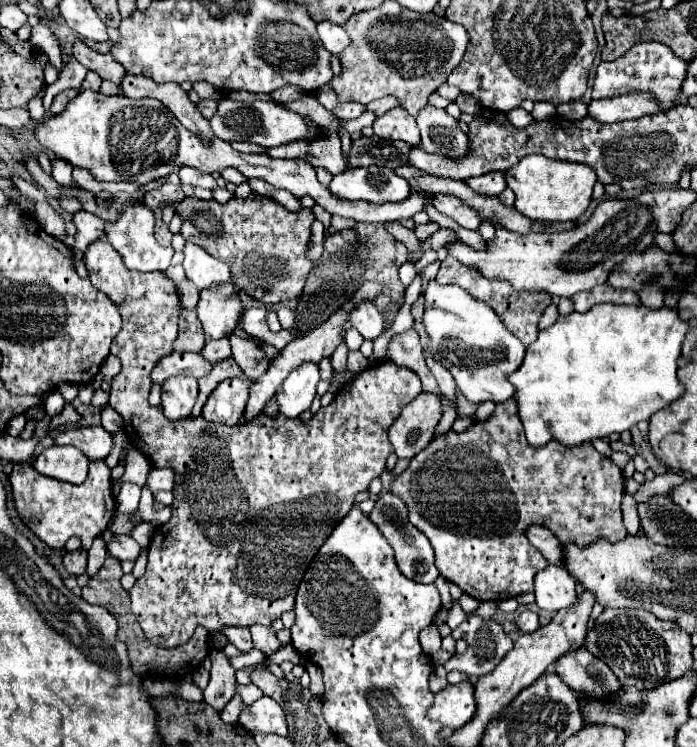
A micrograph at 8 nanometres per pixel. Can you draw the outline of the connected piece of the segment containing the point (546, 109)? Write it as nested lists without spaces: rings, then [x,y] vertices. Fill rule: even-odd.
[[[537,102],[531,114],[533,114],[535,120],[547,120],[547,118],[555,116],[555,106],[549,104],[549,102]]]

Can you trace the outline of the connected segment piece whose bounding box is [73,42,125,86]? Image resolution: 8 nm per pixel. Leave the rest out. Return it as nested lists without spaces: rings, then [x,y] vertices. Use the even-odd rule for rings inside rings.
[[[77,42],[73,46],[73,56],[87,68],[87,70],[93,70],[97,72],[103,80],[111,80],[115,82],[117,86],[121,84],[123,76],[125,76],[125,68],[115,62],[115,58],[111,54],[99,54],[95,50],[91,50],[89,46],[85,46],[83,42]]]

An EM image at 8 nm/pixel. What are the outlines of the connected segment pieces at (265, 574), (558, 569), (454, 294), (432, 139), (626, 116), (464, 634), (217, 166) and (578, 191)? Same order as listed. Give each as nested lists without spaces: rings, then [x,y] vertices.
[[[105,238],[103,240],[95,240],[95,244],[91,244],[91,248],[87,248],[87,252],[85,252],[85,266],[89,270],[91,284],[97,290],[105,292],[113,302],[119,304],[119,312],[121,312],[121,318],[123,318],[123,328],[113,338],[113,344],[111,344],[111,354],[119,356],[121,364],[123,364],[123,370],[111,382],[111,400],[109,400],[109,404],[121,414],[121,418],[125,422],[125,434],[127,434],[129,442],[137,450],[145,452],[147,458],[153,462],[155,468],[167,468],[169,466],[177,474],[175,488],[173,488],[175,502],[171,506],[173,508],[173,516],[171,516],[171,520],[167,524],[161,524],[161,528],[157,528],[153,532],[153,540],[149,544],[147,570],[135,582],[135,586],[129,590],[133,614],[137,616],[137,620],[139,620],[139,624],[141,624],[147,640],[153,646],[161,646],[161,648],[175,648],[175,646],[185,644],[193,636],[193,632],[195,632],[197,626],[207,628],[207,632],[217,632],[217,630],[223,630],[223,628],[229,628],[229,626],[243,626],[243,628],[249,628],[251,624],[271,626],[277,618],[281,618],[283,612],[289,612],[289,610],[295,608],[295,596],[297,596],[297,588],[301,584],[301,572],[307,570],[309,562],[319,552],[319,548],[323,546],[323,542],[329,538],[329,534],[335,530],[335,526],[345,518],[345,514],[353,508],[357,492],[367,490],[369,488],[369,482],[373,478],[377,478],[377,476],[383,474],[385,464],[387,464],[387,458],[389,458],[389,454],[393,454],[393,448],[391,448],[391,442],[387,438],[387,432],[389,432],[391,424],[395,422],[395,418],[399,418],[403,406],[409,404],[417,394],[421,394],[419,376],[413,374],[407,368],[397,366],[391,360],[373,364],[367,370],[363,370],[361,376],[357,376],[355,380],[347,382],[337,392],[337,396],[333,398],[333,402],[327,408],[321,408],[317,414],[313,414],[313,418],[309,422],[301,422],[299,418],[285,418],[285,416],[279,416],[277,420],[271,420],[265,414],[259,414],[253,422],[239,424],[239,426],[213,424],[213,422],[207,422],[203,416],[199,416],[199,418],[183,418],[183,420],[167,420],[163,416],[161,406],[157,406],[157,408],[149,406],[147,398],[149,398],[149,386],[151,386],[149,374],[151,374],[151,370],[155,368],[155,364],[161,358],[165,358],[165,356],[169,356],[173,352],[173,342],[177,338],[177,318],[179,318],[179,310],[181,310],[179,296],[177,296],[177,288],[173,286],[173,282],[163,272],[145,272],[143,274],[143,272],[131,272],[131,270],[127,270],[125,264],[123,264],[123,260],[121,260],[121,256],[111,248],[111,244]]]
[[[553,564],[537,572],[533,592],[535,592],[535,604],[547,612],[559,612],[563,608],[569,608],[577,598],[575,580],[563,566]]]
[[[429,280],[423,302],[425,312],[421,322],[429,336],[427,352],[451,372],[463,396],[473,404],[481,404],[485,400],[505,402],[511,398],[515,390],[509,384],[507,374],[521,366],[525,344],[519,342],[515,334],[507,332],[503,320],[495,316],[495,310],[481,300],[475,300],[457,284],[439,284],[437,280]]]
[[[427,104],[417,114],[417,124],[421,130],[421,146],[425,152],[447,156],[451,160],[463,160],[463,156],[471,152],[469,136],[445,110]]]
[[[631,92],[631,96],[615,96],[607,100],[591,100],[589,116],[599,122],[635,120],[647,114],[657,114],[659,104],[647,92]]]
[[[471,614],[467,622],[453,630],[451,636],[463,638],[467,642],[467,652],[463,656],[447,660],[445,670],[449,664],[451,670],[465,672],[471,676],[471,680],[489,674],[513,648],[513,640],[505,634],[499,622],[483,620],[477,614]]]
[[[83,90],[79,92],[71,104],[67,106],[65,112],[51,116],[47,122],[39,124],[35,128],[35,136],[39,140],[39,144],[51,152],[55,152],[57,158],[67,160],[73,166],[79,168],[87,168],[93,172],[93,176],[97,180],[105,180],[105,182],[139,182],[139,184],[147,184],[155,178],[163,178],[171,172],[177,172],[181,166],[193,166],[199,168],[205,174],[211,172],[221,173],[227,166],[237,168],[241,174],[245,174],[247,178],[261,178],[269,184],[273,184],[275,188],[283,188],[289,190],[295,198],[303,198],[303,196],[311,196],[319,206],[323,206],[329,214],[337,214],[343,218],[353,218],[357,222],[393,222],[393,220],[407,220],[411,218],[415,212],[423,210],[425,200],[431,202],[433,194],[421,196],[417,190],[411,192],[411,196],[405,202],[399,204],[367,204],[367,202],[351,202],[351,200],[339,200],[337,196],[331,196],[331,192],[327,192],[327,188],[323,184],[319,184],[315,168],[305,162],[305,160],[279,160],[279,158],[271,158],[267,154],[241,154],[237,150],[231,148],[229,142],[225,142],[217,137],[213,138],[209,144],[205,144],[199,136],[195,136],[193,132],[189,132],[159,100],[155,98],[141,98],[141,100],[131,100],[123,94],[115,94],[115,96],[103,96],[101,92],[89,92]]]
[[[527,156],[515,168],[505,172],[507,186],[515,192],[515,210],[531,220],[567,222],[577,220],[591,202],[591,192],[597,182],[595,170],[585,164],[571,164],[567,160],[547,160],[545,156]]]

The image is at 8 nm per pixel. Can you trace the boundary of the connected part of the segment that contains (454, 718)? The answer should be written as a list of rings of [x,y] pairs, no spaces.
[[[463,682],[463,686],[447,686],[445,690],[437,692],[433,706],[427,710],[427,716],[431,716],[431,720],[455,730],[465,726],[473,714],[475,698],[473,684],[469,682]]]

